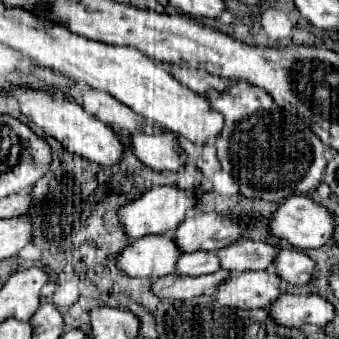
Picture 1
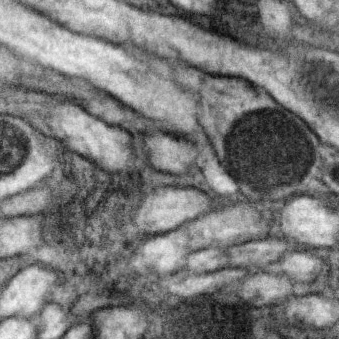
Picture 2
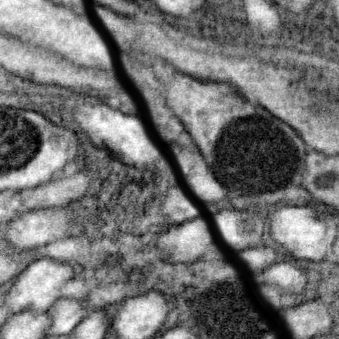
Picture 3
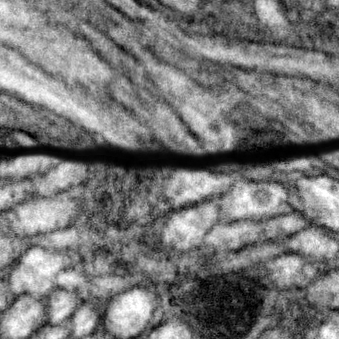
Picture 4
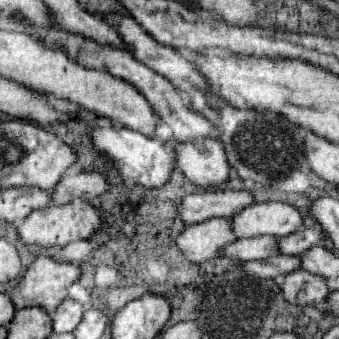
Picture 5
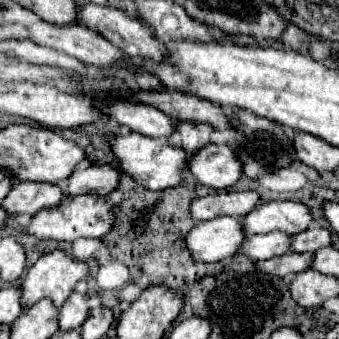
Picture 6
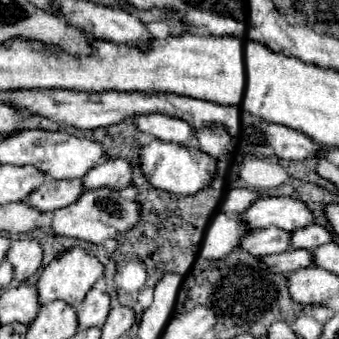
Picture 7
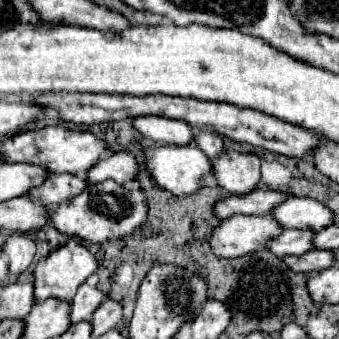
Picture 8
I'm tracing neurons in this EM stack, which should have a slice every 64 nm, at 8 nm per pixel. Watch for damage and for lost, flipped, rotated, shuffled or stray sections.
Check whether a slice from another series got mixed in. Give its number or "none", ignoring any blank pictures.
none

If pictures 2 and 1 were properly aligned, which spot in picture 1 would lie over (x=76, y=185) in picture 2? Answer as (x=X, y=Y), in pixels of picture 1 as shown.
(x=76, y=185)

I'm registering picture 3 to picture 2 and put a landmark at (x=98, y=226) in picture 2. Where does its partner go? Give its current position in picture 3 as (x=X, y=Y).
(x=110, y=219)

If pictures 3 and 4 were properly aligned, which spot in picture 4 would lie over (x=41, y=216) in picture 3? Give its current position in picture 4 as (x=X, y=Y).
(x=31, y=206)

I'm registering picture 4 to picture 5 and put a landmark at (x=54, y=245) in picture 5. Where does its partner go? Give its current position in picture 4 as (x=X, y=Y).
(x=53, y=230)

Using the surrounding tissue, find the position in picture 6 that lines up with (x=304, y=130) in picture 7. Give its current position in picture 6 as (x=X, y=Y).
(x=316, y=132)

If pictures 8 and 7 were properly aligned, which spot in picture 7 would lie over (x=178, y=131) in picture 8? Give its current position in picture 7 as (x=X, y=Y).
(x=188, y=133)

